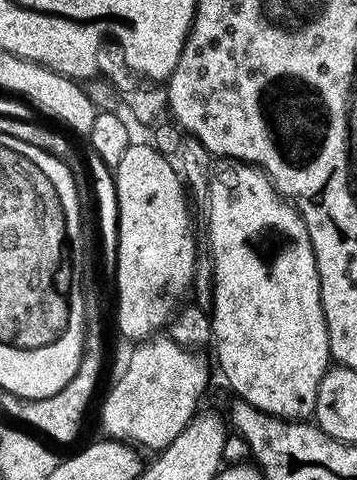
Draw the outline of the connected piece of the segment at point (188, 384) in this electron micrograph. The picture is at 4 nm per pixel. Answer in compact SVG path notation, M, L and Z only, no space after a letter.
M151 337L135 347L122 376L102 403L103 432L109 438L158 453L180 437L199 410L198 402L210 383L210 367L197 350L176 345L169 337Z

